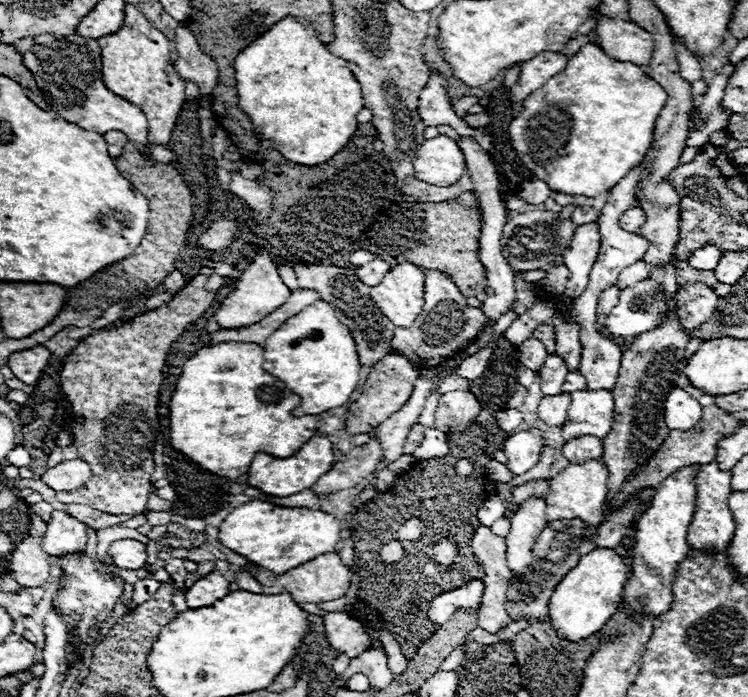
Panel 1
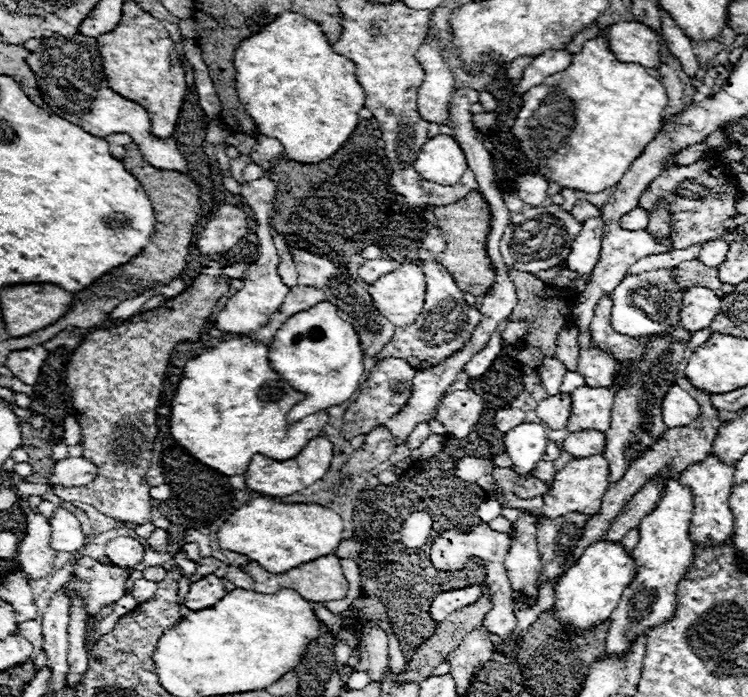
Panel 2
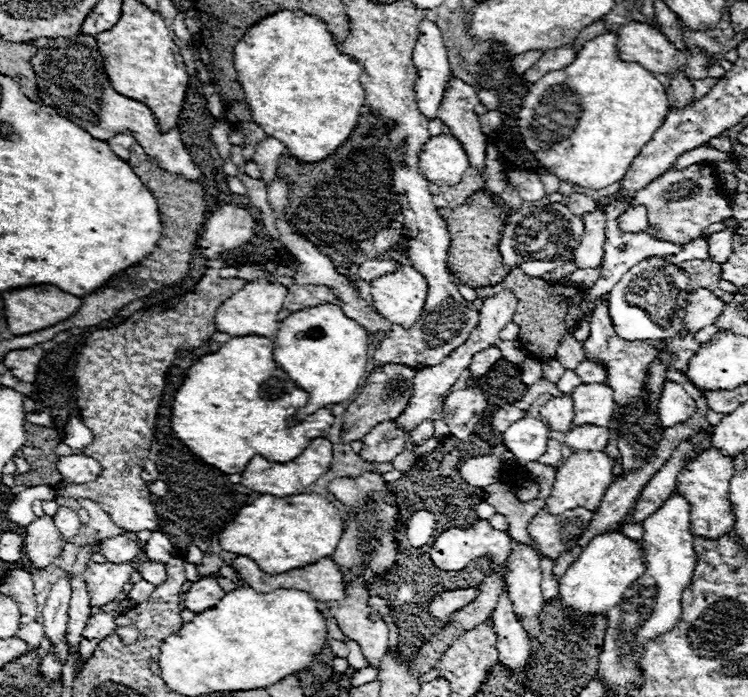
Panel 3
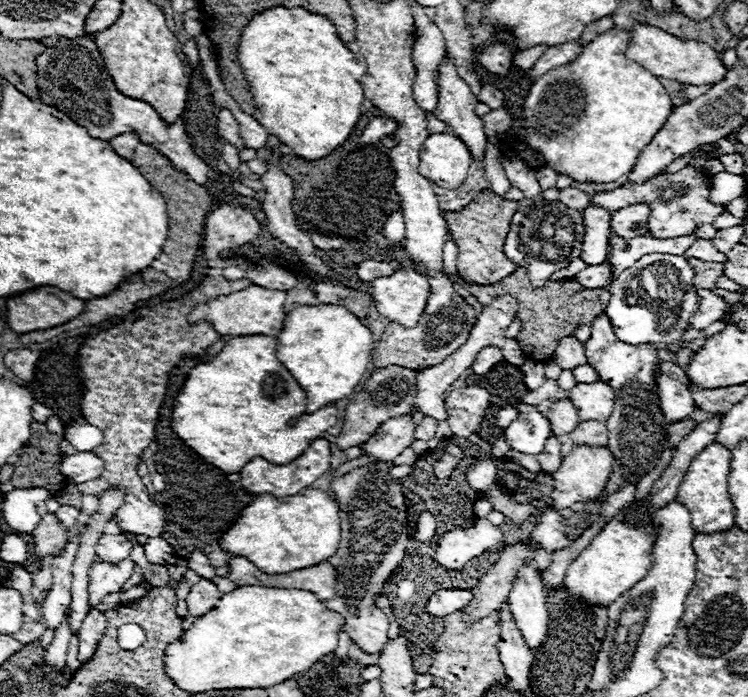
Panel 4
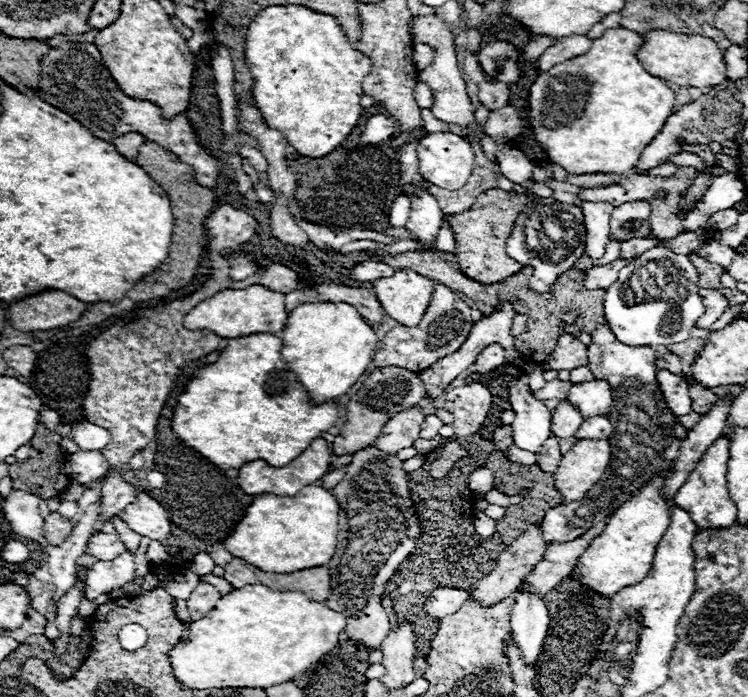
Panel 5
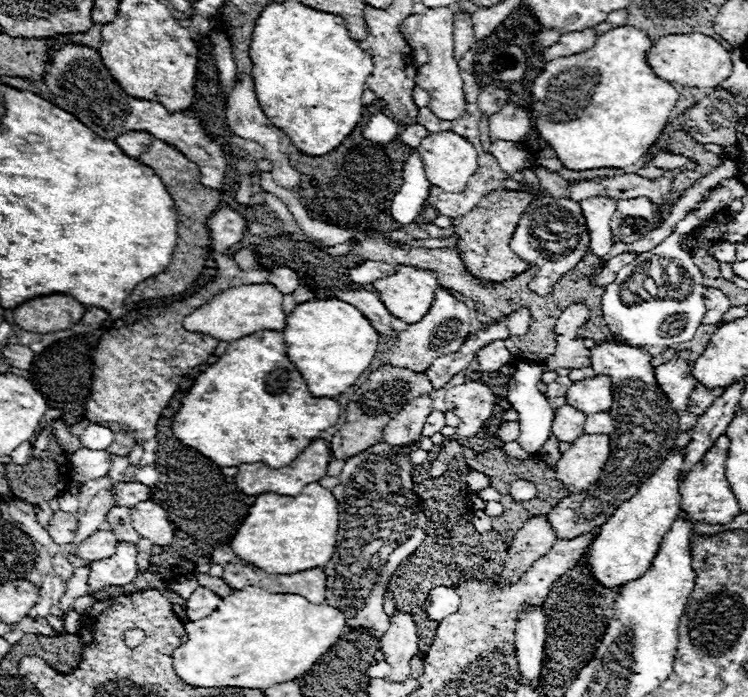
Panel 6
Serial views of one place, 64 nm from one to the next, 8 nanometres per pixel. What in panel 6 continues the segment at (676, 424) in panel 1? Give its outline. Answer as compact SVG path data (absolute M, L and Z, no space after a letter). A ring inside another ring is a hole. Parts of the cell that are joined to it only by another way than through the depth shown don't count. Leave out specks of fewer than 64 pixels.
M678 352L676 360L654 368L658 386L668 396L674 410L688 410L688 394L694 386L698 386L698 380L690 374L690 368L686 366L686 358L686 354Z

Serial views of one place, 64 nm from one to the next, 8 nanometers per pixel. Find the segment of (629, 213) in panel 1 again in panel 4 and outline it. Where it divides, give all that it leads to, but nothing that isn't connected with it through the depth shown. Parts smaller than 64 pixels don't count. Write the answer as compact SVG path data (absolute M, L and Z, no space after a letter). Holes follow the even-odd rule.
M632 204L614 212L610 226L622 238L632 238L648 232L650 208L646 204Z

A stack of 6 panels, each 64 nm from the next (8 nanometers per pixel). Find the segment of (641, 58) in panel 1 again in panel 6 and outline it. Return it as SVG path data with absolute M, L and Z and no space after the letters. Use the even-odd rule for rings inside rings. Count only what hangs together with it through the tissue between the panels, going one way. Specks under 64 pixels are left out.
M670 34L654 38L650 52L646 52L646 62L656 76L666 82L676 82L690 88L716 88L730 76L732 62L730 52L720 46L714 38L704 34Z

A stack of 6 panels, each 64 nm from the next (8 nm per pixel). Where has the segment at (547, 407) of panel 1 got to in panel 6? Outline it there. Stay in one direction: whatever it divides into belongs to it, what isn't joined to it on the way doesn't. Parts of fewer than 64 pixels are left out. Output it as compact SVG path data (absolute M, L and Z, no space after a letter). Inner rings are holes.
M564 404L556 410L554 414L554 424L552 424L552 434L560 442L574 442L576 438L582 436L586 416L572 408L570 404Z

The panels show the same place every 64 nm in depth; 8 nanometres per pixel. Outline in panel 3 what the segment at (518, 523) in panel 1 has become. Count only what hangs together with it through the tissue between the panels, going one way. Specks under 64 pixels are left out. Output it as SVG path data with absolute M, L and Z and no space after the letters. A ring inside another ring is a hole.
M516 544L510 552L508 560L508 594L514 606L516 616L522 616L522 626L530 638L534 638L540 630L540 612L544 608L544 598L540 590L542 570L540 570L540 556L532 546Z

